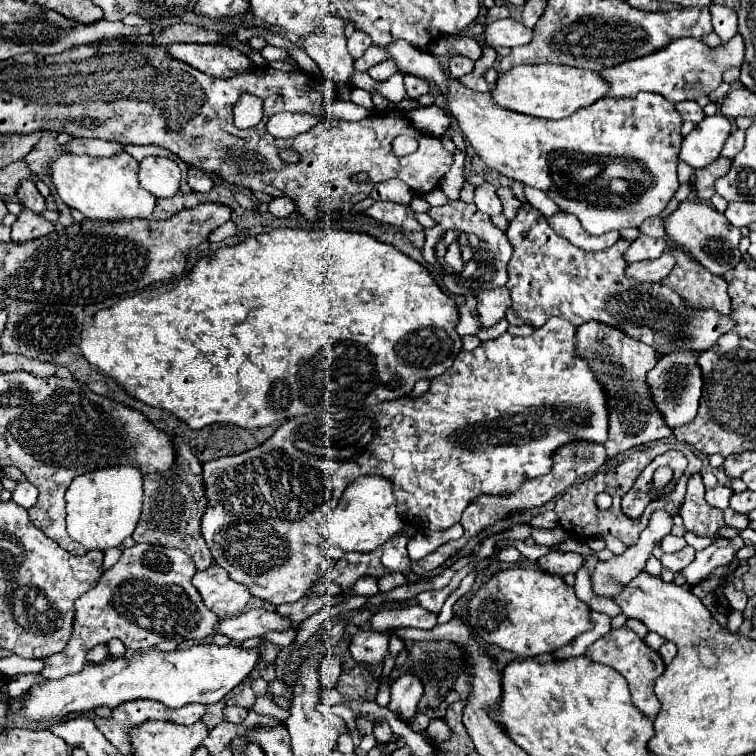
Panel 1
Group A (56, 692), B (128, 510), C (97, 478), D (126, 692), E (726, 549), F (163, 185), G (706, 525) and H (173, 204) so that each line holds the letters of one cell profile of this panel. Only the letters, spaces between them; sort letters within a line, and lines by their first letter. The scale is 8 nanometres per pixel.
A D
B C
E
F
G
H

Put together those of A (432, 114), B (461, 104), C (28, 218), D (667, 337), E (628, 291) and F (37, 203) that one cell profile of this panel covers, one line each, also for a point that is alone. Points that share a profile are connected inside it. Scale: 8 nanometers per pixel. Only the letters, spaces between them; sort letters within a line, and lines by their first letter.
A
B
C
D E
F

